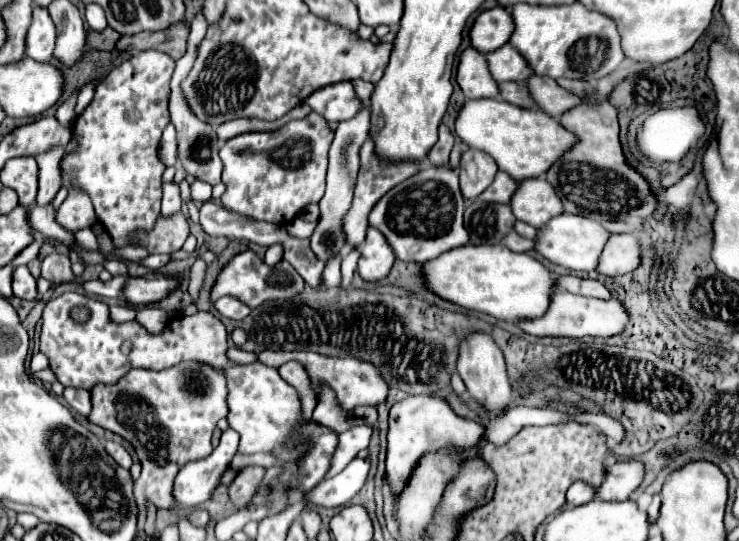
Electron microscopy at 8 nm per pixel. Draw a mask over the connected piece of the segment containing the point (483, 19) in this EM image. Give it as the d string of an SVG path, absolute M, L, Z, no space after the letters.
M502 6L480 12L468 32L472 48L482 54L504 46L508 42L508 34L512 34L512 16Z

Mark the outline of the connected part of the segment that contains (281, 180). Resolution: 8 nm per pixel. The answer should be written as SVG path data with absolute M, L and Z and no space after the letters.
M308 114L302 120L292 120L274 132L248 132L230 138L220 150L220 158L224 164L222 182L226 184L226 192L222 194L222 206L252 220L264 220L278 226L290 224L300 214L300 210L304 210L304 206L320 202L320 198L324 196L328 150L332 138L334 132L330 130L328 122L320 118L320 114Z

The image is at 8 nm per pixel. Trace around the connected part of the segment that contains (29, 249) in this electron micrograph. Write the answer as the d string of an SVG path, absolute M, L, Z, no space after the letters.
M34 232L36 234L36 238L34 238L34 242L30 244L30 246L26 246L14 260L12 260L12 266L16 268L16 266L20 266L20 264L26 264L26 262L30 262L32 258L36 258L38 256L38 252L40 252L40 246L42 246L42 242L44 242L44 236L40 234L40 232Z

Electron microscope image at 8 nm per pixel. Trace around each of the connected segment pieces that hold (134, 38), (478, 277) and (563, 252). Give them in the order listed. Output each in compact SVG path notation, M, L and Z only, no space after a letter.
M182 20L166 30L122 36L120 42L116 44L116 48L126 48L130 52L152 48L152 50L160 50L160 52L168 54L172 60L178 60L186 54L188 34L190 34L190 24L186 20Z
M466 244L426 262L420 274L426 288L438 298L508 322L544 314L544 306L548 306L548 298L554 292L554 274L550 270L532 256L510 252L504 246Z
M562 212L538 228L534 236L534 252L538 252L546 260L562 268L588 272L588 270L596 270L596 258L600 256L600 250L604 248L606 240L608 240L608 232L598 222L588 220L584 216Z

